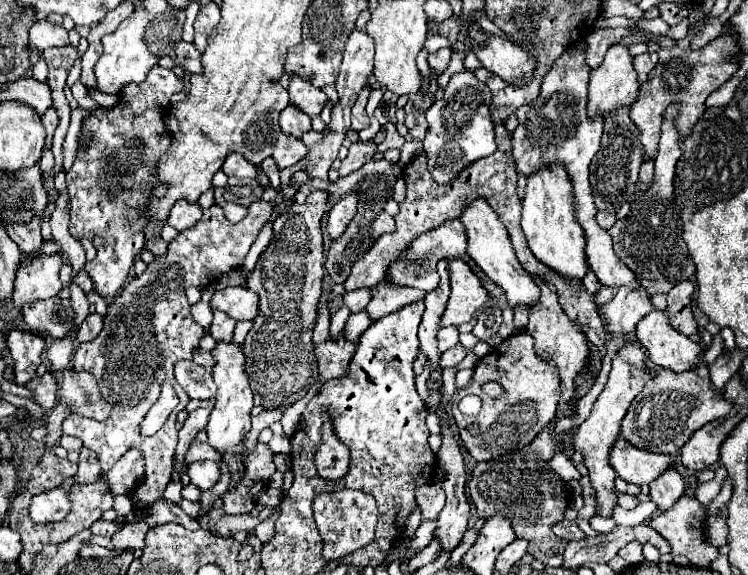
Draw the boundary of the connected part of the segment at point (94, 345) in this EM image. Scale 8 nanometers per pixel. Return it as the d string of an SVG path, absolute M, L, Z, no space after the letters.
M264 200L255 201L252 203L248 217L244 217L238 225L232 225L224 217L224 211L218 205L212 205L210 209L206 209L204 215L202 215L202 219L194 225L194 229L182 231L168 245L166 255L156 257L154 263L150 263L150 267L140 277L136 277L136 279L132 279L132 281L128 281L124 285L122 293L108 307L108 313L104 317L104 329L98 333L98 337L94 341L90 341L90 343L78 345L78 371L90 371L96 377L96 383L100 387L102 399L108 401L108 403L112 403L112 413L104 421L86 419L86 417L78 417L78 415L72 413L62 423L64 435L72 435L72 437L80 439L86 449L94 451L98 455L102 471L110 471L114 467L114 457L120 455L120 453L126 453L130 447L136 447L136 449L142 451L142 455L144 455L144 481L130 493L134 509L150 509L156 501L162 501L164 499L164 489L170 483L170 475L172 475L172 457L174 457L176 443L178 443L178 431L176 431L174 423L176 423L176 415L188 403L186 391L180 385L174 385L176 395L180 397L180 403L170 413L164 429L160 429L152 437L140 437L138 427L140 427L140 421L144 419L144 415L148 413L148 409L156 403L156 389L164 381L170 381L170 385L172 385L174 363L180 361L180 359L192 359L194 351L198 349L200 339L204 337L204 329L192 319L190 303L186 299L186 289L192 287L192 285L206 287L208 283L212 283L216 277L228 273L230 269L242 267L246 253L250 251L250 247L252 247L258 231L270 219L272 211L273 206L270 202Z

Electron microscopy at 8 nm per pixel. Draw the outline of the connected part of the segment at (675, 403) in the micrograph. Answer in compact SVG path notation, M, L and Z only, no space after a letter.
M704 363L682 375L674 375L672 371L662 369L644 385L644 389L632 401L622 421L620 435L636 447L674 457L680 453L682 445L692 437L694 431L710 421L726 417L730 409L732 403L724 399L724 393L712 387L708 367Z

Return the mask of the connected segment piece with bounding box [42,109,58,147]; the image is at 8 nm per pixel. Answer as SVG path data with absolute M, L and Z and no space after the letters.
M54 109L46 111L46 113L42 115L42 123L44 123L46 131L48 131L46 147L50 147L50 143L52 143L52 135L54 135L54 131L56 131L56 127L58 127L58 115L56 115L56 111L54 111Z

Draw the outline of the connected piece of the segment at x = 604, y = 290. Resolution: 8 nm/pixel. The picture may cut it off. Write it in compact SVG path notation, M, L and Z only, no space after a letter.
M600 287L598 289L598 293L594 295L594 303L596 303L600 313L602 313L602 307L614 299L614 295L616 295L616 289L612 289L612 287Z

